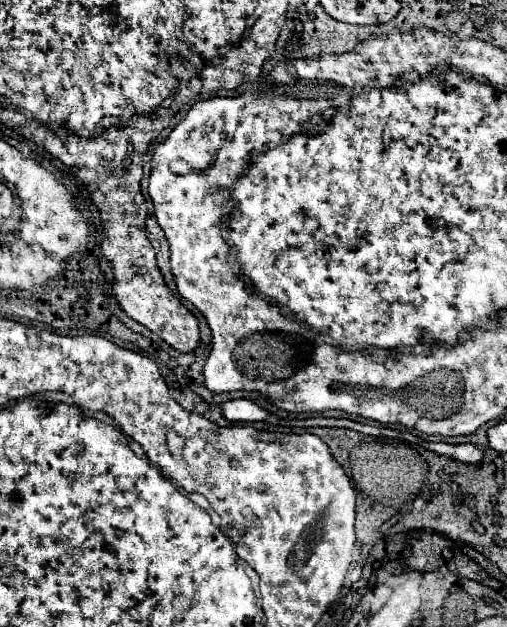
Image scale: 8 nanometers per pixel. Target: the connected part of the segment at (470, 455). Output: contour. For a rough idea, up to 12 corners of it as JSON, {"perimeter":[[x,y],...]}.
{"perimeter":[[445,444],[437,454],[475,464],[483,452],[473,444]]}

